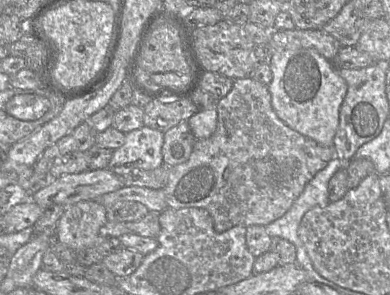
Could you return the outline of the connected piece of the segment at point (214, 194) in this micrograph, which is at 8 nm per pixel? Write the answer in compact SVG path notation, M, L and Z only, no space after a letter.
M252 77L234 80L231 91L217 102L216 110L218 115L218 122L216 131L207 139L195 141L191 155L186 162L170 167L168 182L163 188L167 206L169 208L180 209L187 207L197 207L205 209L212 216L214 229L219 233L225 232L238 225L246 227L251 225L266 226L269 223L272 223L273 221L282 217L303 192L305 186L335 157L334 145L320 145L313 139L308 138L291 129L277 116L272 107L271 95L268 86L269 85L262 84Z

